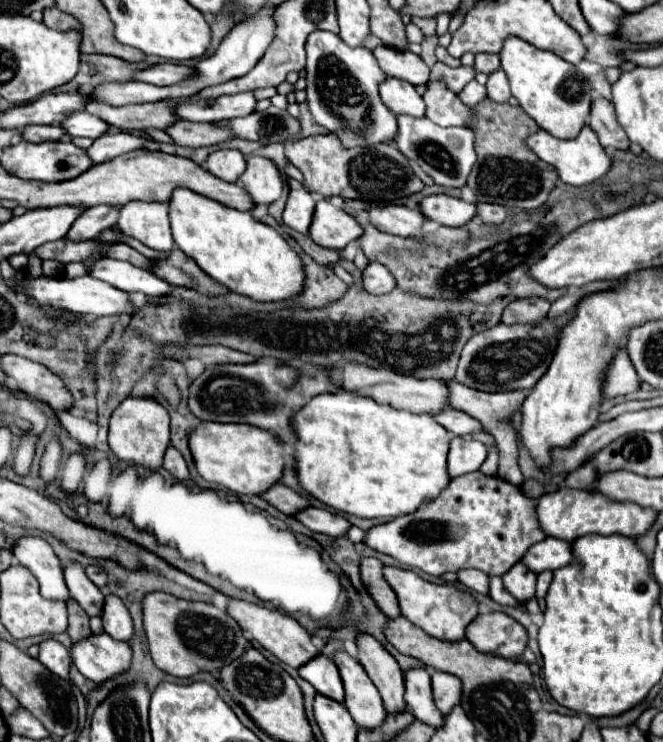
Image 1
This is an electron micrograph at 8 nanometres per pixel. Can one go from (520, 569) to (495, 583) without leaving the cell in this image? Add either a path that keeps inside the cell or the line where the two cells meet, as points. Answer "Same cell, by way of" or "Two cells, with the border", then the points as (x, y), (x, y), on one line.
Two cells, with the border (501, 577), (504, 588), (518, 602), (524, 605)

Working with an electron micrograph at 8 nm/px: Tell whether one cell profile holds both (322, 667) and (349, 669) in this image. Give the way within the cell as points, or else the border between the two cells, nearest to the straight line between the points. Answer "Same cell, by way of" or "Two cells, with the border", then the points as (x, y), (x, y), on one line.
Two cells, with the border (332, 658), (334, 664), (336, 664), (336, 666), (338, 667), (343, 682), (343, 687), (345, 690), (345, 700), (343, 703)

